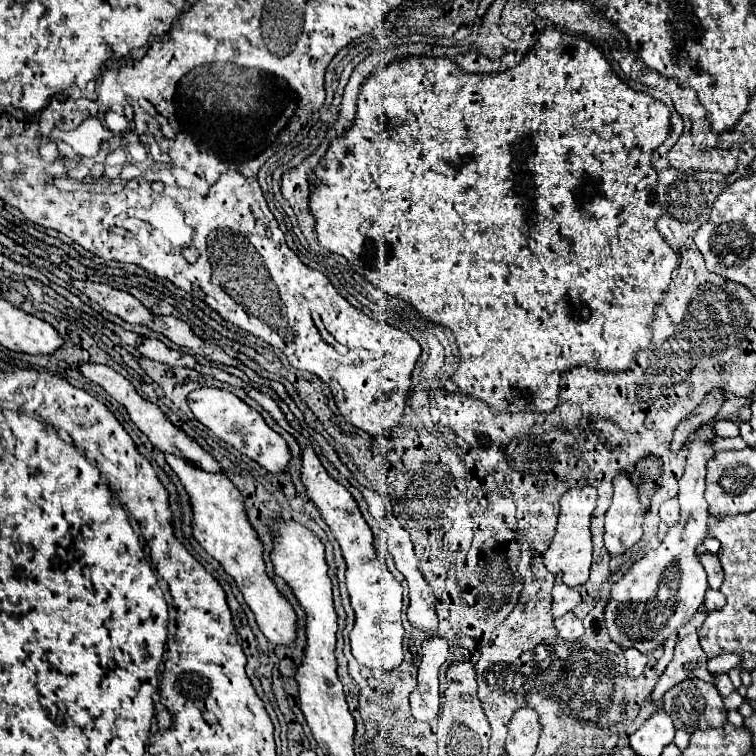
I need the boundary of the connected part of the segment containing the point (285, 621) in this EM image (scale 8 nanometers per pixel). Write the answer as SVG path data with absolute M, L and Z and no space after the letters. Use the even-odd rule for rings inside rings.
M165 454L165 460L171 466L171 470L179 476L183 488L189 494L189 504L193 512L191 516L193 538L235 580L237 588L241 590L247 606L253 610L255 620L261 632L267 636L267 640L273 646L291 644L295 640L295 612L291 604L277 592L271 578L265 574L263 544L259 542L253 526L247 522L243 496L239 494L239 490L221 472L205 472L199 466L173 454Z

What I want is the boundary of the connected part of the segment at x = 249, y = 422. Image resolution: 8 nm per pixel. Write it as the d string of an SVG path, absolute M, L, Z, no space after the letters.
M204 386L191 392L187 400L193 416L203 426L207 426L215 436L219 436L223 442L227 442L241 454L249 456L251 460L255 460L259 466L267 468L269 472L285 472L287 470L287 464L291 458L287 442L265 424L265 420L261 418L261 414L257 410L247 406L233 392Z

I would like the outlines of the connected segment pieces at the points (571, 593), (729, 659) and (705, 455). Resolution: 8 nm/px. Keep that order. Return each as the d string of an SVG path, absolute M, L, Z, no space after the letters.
M555 576L555 586L553 586L551 596L553 596L553 604L551 604L551 614L553 614L553 618L571 612L571 610L581 602L579 590L565 586L559 576Z
M723 654L723 656L717 656L717 658L709 660L709 672L713 676L727 674L735 666L739 666L739 656L735 656L735 654Z
M715 420L697 428L693 432L693 436L689 438L687 444L687 464L685 464L685 474L679 480L679 504L681 504L681 518L675 526L671 526L663 538L663 542L655 548L649 550L643 558L639 558L611 588L609 598L607 598L607 606L603 610L605 614L605 626L607 632L611 636L611 640L615 644L619 644L621 648L635 648L641 654L651 654L669 634L673 634L677 628L681 628L683 624L689 622L689 618L697 612L697 608L703 604L703 596L707 590L707 574L703 570L703 566L697 560L697 552L695 548L703 542L705 538L705 530L707 530L707 518L709 518L709 506L703 498L705 492L705 464L707 460L711 460L711 456L715 456L713 444L711 440L715 438Z

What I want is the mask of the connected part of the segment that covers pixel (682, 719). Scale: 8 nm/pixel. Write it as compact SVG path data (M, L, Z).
M683 680L675 688L671 688L663 696L663 708L671 716L673 726L681 728L685 732L695 732L695 730L707 730L707 728L721 728L727 722L727 710L723 708L723 698L717 692L715 684L703 682L703 680Z

